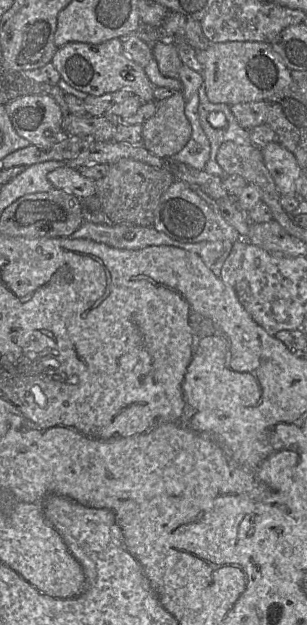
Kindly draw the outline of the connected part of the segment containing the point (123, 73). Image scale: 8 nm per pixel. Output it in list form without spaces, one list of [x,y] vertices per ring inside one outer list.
[[[113,38],[99,44],[67,43],[57,48],[51,63],[63,81],[88,95],[101,96],[118,90],[129,90],[143,103],[154,101],[156,87],[147,77],[144,68],[125,54],[122,39]]]

